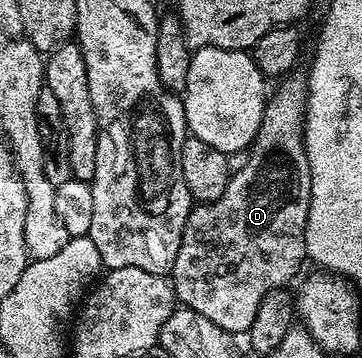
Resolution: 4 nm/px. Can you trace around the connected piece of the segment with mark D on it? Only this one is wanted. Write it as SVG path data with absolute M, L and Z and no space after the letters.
M294 70L280 81L277 89L272 89L271 95L266 99L263 118L259 122L257 137L249 145L247 151L249 157L243 166L243 170L232 173L227 182L227 190L223 190L223 195L210 204L197 204L189 212L187 226L183 230L183 238L179 242L179 254L175 254L173 271L171 273L171 283L173 285L173 295L176 303L181 306L199 306L199 310L215 326L219 326L225 332L234 334L248 333L251 322L255 322L255 313L259 310L259 302L271 294L271 290L284 288L290 282L289 279L301 268L301 263L306 263L305 254L305 227L307 226L307 214L309 213L309 203L311 202L311 166L307 162L307 150L305 149L305 107L309 97L309 81L304 75L300 76L300 71Z

